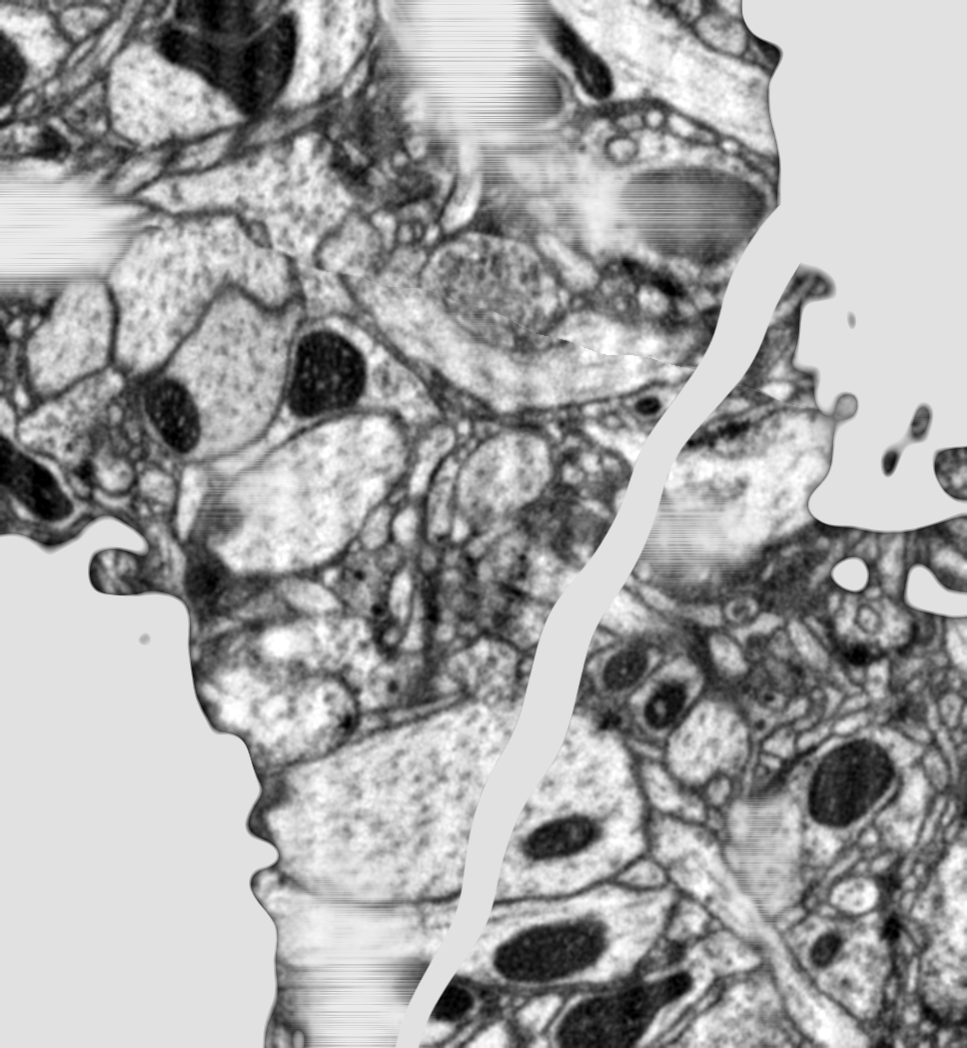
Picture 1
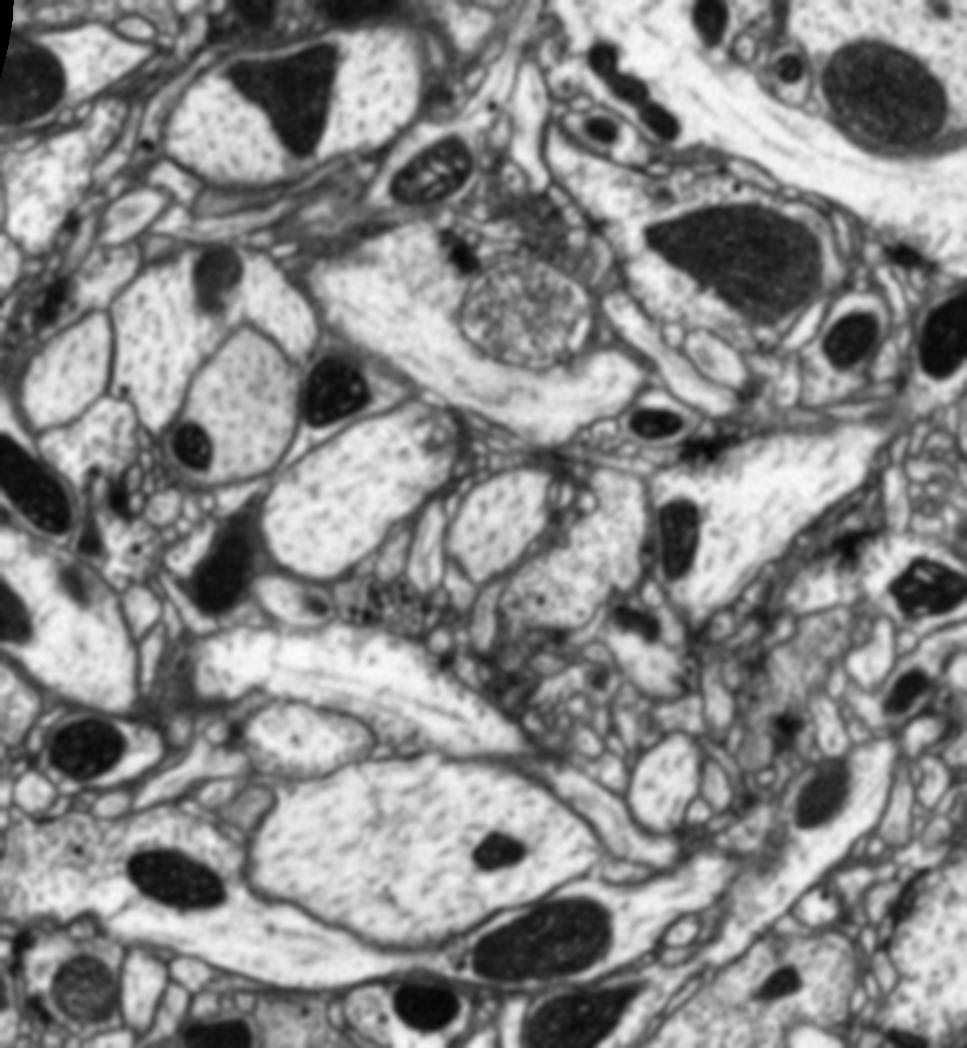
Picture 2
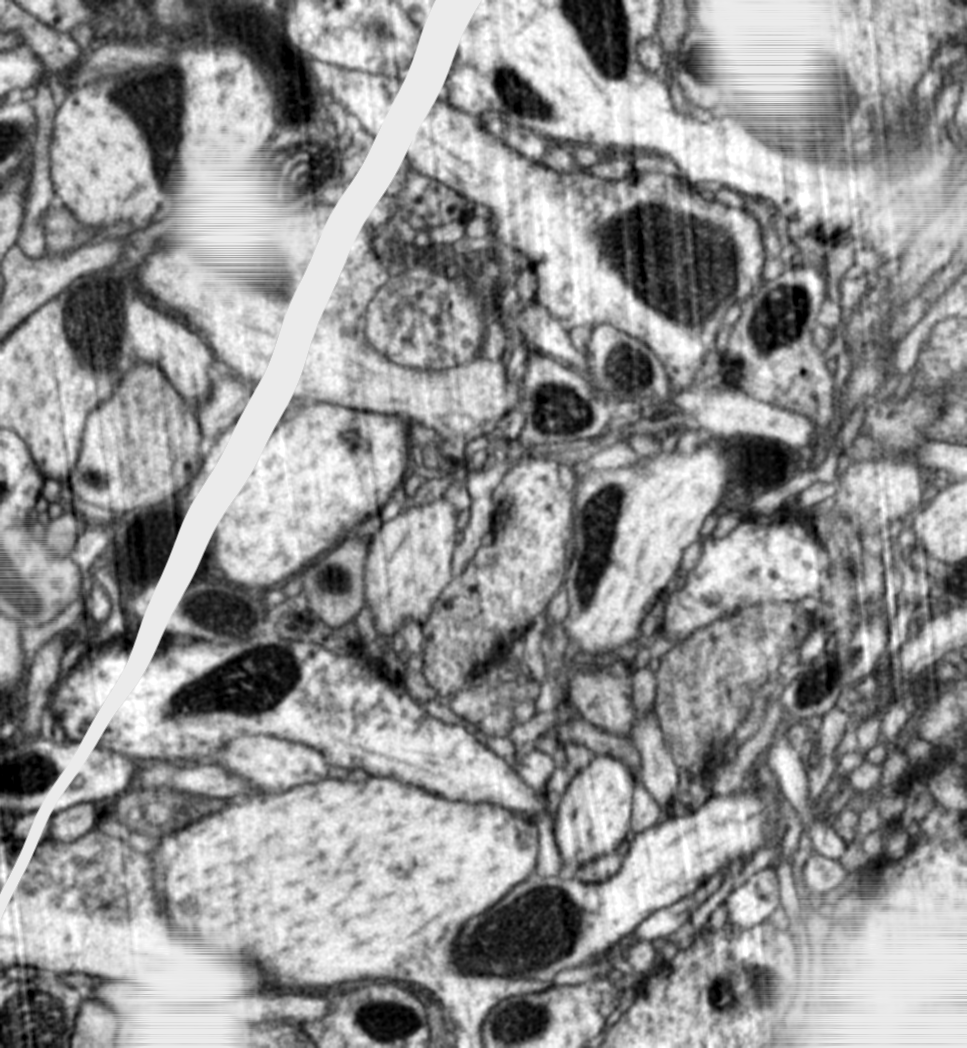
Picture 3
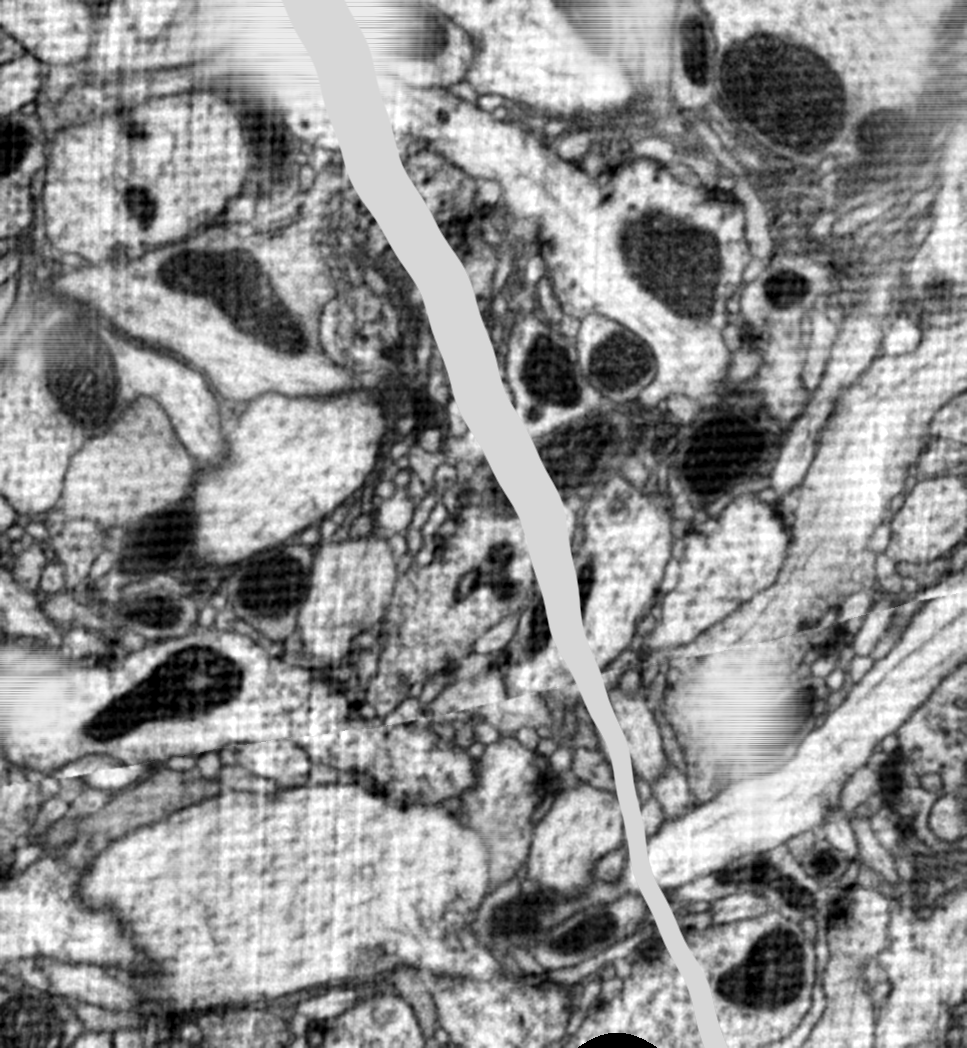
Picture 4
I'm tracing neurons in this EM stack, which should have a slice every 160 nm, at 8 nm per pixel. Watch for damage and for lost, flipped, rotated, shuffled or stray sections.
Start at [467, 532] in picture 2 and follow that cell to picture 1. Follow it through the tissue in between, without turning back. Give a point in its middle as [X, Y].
[502, 476]

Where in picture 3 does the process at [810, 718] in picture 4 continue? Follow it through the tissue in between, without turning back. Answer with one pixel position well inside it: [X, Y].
[812, 693]

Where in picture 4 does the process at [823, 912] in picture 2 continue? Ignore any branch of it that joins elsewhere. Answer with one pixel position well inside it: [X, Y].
[741, 906]

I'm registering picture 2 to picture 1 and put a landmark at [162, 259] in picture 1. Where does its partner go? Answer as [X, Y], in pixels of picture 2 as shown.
[175, 270]

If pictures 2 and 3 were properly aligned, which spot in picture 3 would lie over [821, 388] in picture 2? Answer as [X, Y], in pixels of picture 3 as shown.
[738, 373]

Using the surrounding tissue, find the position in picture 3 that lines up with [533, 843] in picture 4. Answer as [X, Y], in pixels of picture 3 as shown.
[545, 851]

